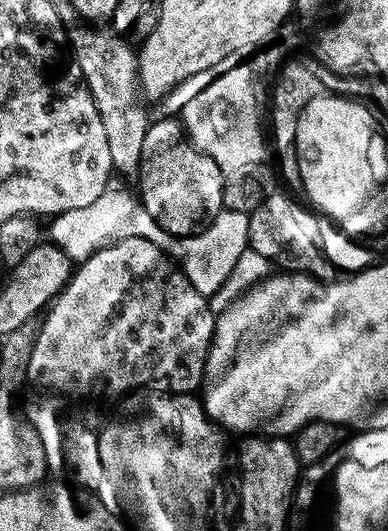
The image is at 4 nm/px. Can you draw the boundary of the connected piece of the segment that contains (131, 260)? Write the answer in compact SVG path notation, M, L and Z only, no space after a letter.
M132 238L126 240L119 240L118 243L110 244L109 247L102 248L100 251L94 252L88 259L81 261L79 265L73 269L72 279L64 285L63 290L56 295L54 301L47 307L46 313L43 315L42 321L40 322L40 331L38 336L34 340L34 352L30 352L30 368L28 369L28 384L26 387L27 398L28 398L28 411L26 411L26 417L29 424L31 424L34 432L38 434L38 440L42 442L42 448L46 451L46 464L48 465L48 474L54 476L57 474L57 479L63 480L65 483L71 484L73 487L79 488L85 492L96 492L99 491L100 485L102 484L102 460L100 459L100 431L102 429L102 421L100 417L104 414L104 409L108 406L108 398L120 398L127 390L136 390L139 386L144 386L147 382L172 382L171 389L178 394L192 394L193 392L201 389L204 380L204 369L206 368L206 360L208 359L208 353L210 352L210 344L212 343L212 337L214 336L214 328L216 327L216 315L212 314L208 307L208 298L205 295L199 294L195 290L194 285L187 279L183 271L180 270L179 266L171 257L168 257L163 251L155 246L148 239L144 238Z

